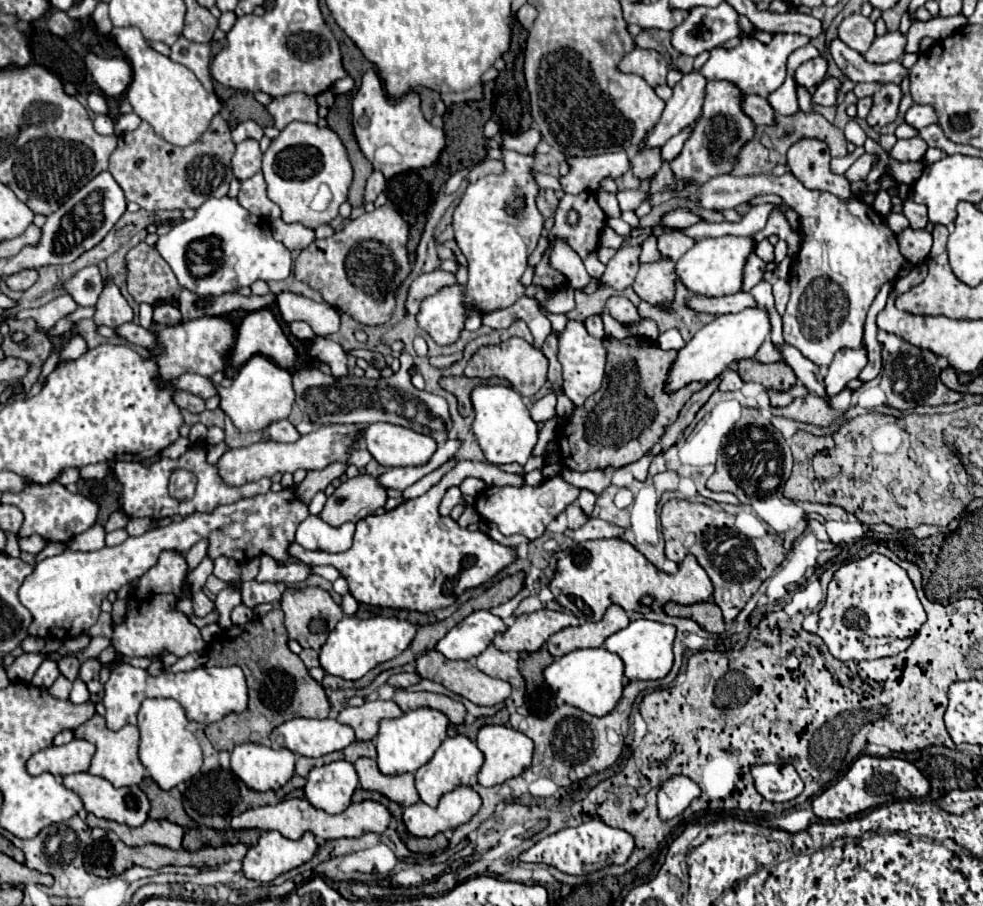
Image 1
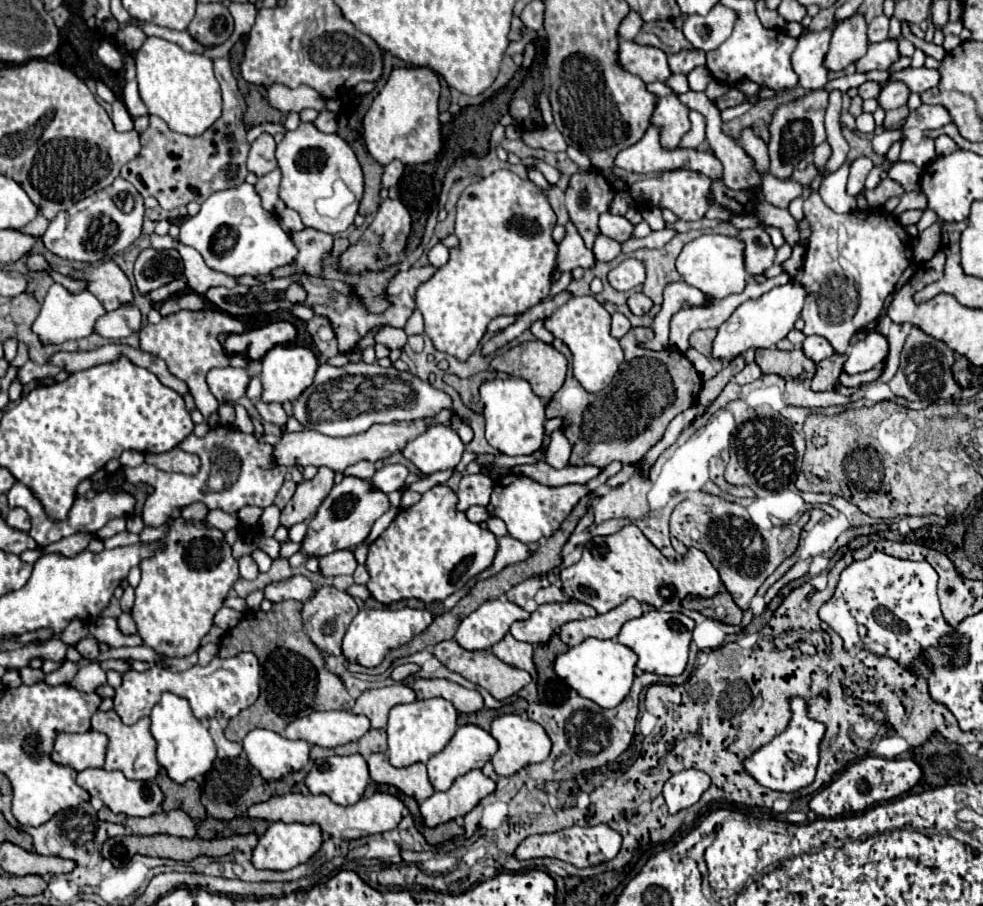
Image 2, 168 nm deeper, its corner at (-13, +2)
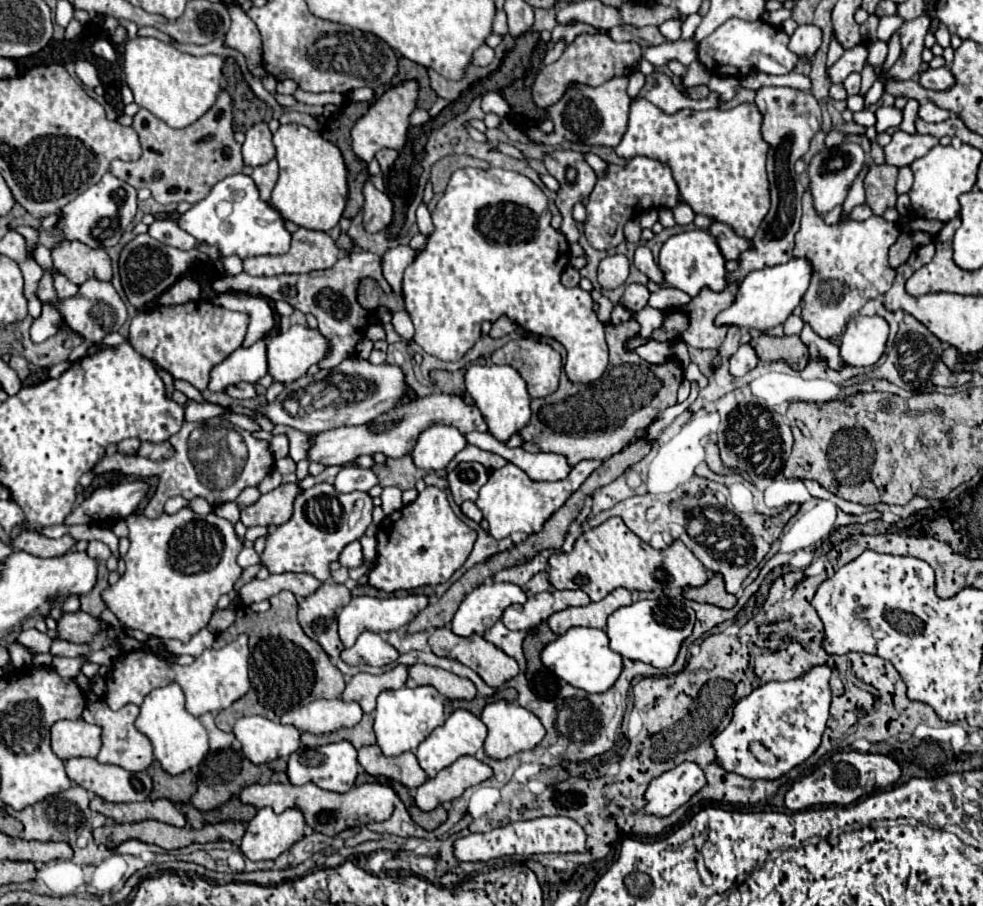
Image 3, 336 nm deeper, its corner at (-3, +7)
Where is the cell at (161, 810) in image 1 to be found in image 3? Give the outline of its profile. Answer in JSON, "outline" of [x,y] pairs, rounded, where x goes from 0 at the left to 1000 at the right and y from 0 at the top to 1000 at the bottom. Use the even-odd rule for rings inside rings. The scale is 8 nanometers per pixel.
{"outline":[[[157,839],[149,850],[157,863],[153,881],[173,881],[173,885],[191,885],[193,879],[199,874],[199,857],[197,852],[187,852],[181,857],[171,854],[161,839]]]}

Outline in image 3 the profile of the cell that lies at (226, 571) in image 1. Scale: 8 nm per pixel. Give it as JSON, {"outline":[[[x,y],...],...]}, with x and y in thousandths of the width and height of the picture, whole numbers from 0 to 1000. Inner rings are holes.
{"outline":[[[250,603],[250,605],[244,609],[244,614],[242,614],[242,623],[244,623],[246,627],[258,625],[258,623],[262,623],[262,620],[264,620],[264,614],[260,611],[260,607],[258,607],[256,603]]]}

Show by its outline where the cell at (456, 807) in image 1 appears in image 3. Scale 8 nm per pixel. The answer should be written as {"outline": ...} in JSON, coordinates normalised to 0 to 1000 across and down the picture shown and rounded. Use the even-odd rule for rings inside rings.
{"outline":[[[468,834],[462,843],[448,850],[423,870],[423,887],[427,894],[442,894],[446,887],[468,881],[474,870],[501,859],[501,848],[482,834]]]}

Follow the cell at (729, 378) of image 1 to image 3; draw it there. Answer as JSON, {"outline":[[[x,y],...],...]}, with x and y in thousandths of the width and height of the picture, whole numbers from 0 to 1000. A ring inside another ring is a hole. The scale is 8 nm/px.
{"outline":[[[753,380],[753,384],[743,393],[743,413],[745,415],[757,415],[765,406],[769,406],[771,393],[763,380]]]}

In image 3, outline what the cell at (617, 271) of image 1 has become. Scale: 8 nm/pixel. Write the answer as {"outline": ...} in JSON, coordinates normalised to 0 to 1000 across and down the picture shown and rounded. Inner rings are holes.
{"outline":[[[627,280],[627,283],[614,285],[608,296],[608,313],[614,320],[625,320],[633,316],[639,307],[639,296],[641,296],[641,289],[637,283]]]}

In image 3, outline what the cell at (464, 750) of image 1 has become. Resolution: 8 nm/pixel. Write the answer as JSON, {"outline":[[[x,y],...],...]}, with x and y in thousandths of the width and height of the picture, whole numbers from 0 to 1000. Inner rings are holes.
{"outline":[[[462,784],[454,792],[454,797],[450,801],[442,804],[439,810],[425,823],[423,837],[425,837],[427,845],[429,845],[429,850],[437,859],[442,859],[442,854],[446,854],[450,848],[458,845],[460,841],[464,841],[468,834],[474,834],[474,832],[482,834],[492,823],[492,817],[494,817],[494,801],[492,801],[492,797],[486,790],[482,790],[480,786],[476,786],[476,784]]]}

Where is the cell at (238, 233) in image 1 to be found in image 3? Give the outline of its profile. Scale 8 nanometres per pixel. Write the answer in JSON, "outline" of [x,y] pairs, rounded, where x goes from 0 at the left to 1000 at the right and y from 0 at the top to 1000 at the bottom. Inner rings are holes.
{"outline":[[[238,192],[222,201],[214,214],[199,223],[181,243],[183,252],[195,258],[201,267],[220,269],[226,283],[242,280],[244,285],[267,280],[289,280],[295,276],[295,256],[289,249],[287,238],[264,219],[262,205],[250,192]]]}

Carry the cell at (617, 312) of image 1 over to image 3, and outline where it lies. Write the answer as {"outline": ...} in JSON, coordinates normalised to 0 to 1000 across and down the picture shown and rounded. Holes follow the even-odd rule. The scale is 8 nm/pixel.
{"outline":[[[641,313],[637,316],[635,320],[635,327],[633,327],[633,336],[645,344],[653,342],[657,336],[659,336],[659,329],[661,329],[661,320],[653,313]]]}

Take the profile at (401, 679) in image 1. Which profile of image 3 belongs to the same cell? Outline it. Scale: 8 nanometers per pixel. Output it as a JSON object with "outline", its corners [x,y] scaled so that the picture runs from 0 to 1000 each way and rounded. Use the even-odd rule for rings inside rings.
{"outline":[[[368,698],[358,715],[352,715],[348,720],[348,728],[356,735],[362,735],[366,731],[376,735],[397,735],[403,731],[407,722],[401,713],[397,713],[391,702],[383,698]]]}

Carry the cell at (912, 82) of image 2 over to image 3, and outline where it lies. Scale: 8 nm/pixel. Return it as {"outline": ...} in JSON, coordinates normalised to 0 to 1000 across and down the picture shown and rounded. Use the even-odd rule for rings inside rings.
{"outline":[[[954,75],[954,77],[944,77],[940,82],[936,82],[934,91],[942,97],[942,99],[966,99],[973,93],[970,82],[966,79],[966,75]]]}

